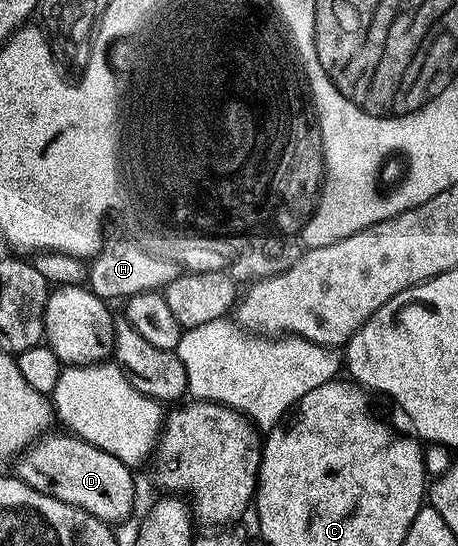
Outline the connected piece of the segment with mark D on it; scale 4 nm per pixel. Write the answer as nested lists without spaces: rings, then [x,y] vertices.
[[[76,435],[67,437],[46,436],[31,447],[19,460],[17,476],[29,487],[56,497],[61,503],[84,509],[98,521],[106,521],[112,527],[132,520],[135,507],[135,480],[132,470],[121,459]]]

